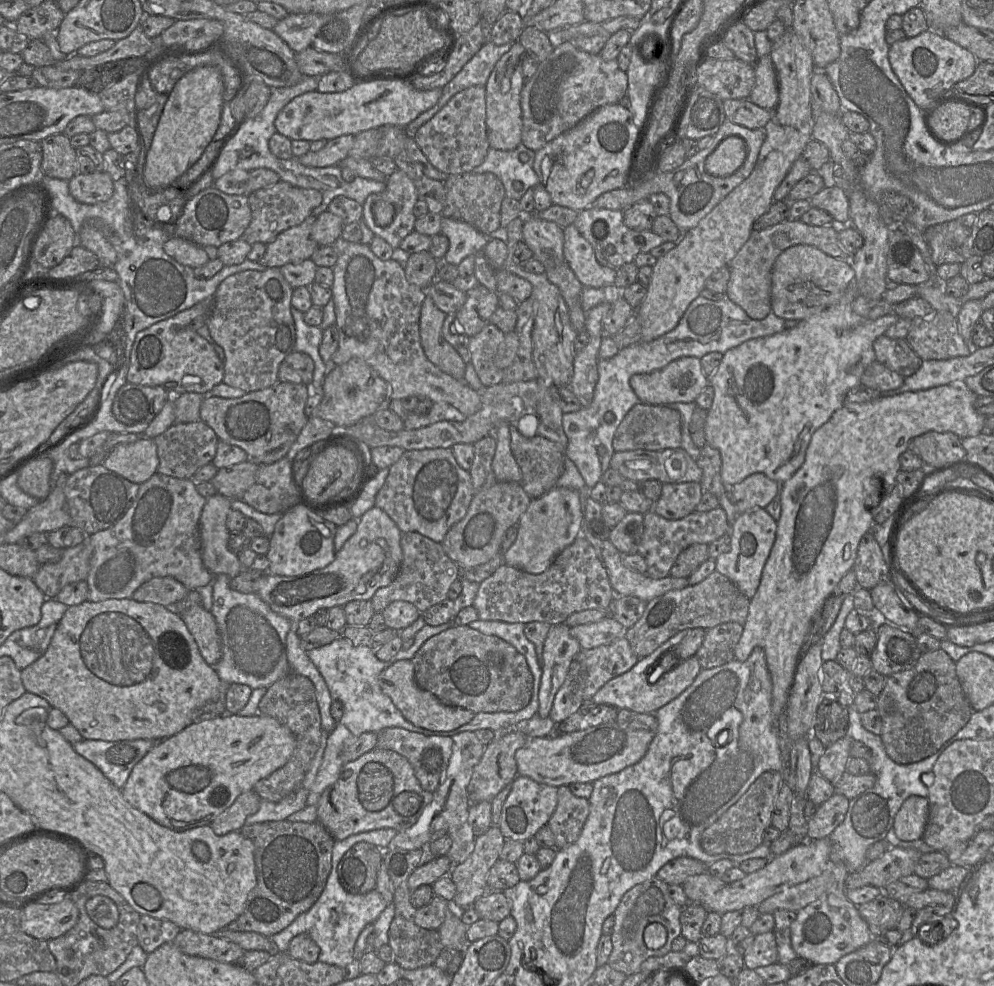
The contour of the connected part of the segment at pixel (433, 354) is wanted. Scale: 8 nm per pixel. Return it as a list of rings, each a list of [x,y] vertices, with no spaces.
[[[426,294],[421,306],[419,332],[421,344],[427,358],[440,370],[454,377],[462,383],[467,383],[464,376],[466,364],[457,350],[444,338],[442,333],[446,313],[440,310],[434,303],[432,297]]]

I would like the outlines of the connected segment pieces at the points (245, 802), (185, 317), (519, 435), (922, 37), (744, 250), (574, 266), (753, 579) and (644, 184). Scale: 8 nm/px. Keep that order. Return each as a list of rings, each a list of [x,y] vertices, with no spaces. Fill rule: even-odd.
[[[253,790],[243,792],[228,809],[211,822],[212,830],[217,835],[239,831],[245,825],[246,818],[257,812],[261,800]]]
[[[208,297],[191,308],[138,332],[132,346],[127,382],[161,386],[178,394],[196,392],[203,395],[223,382],[224,363],[207,340],[189,328],[194,319],[208,317],[212,310],[213,297]]]
[[[509,425],[511,451],[522,471],[521,486],[532,498],[539,498],[556,487],[564,472],[564,452],[540,435],[526,436],[516,425]]]
[[[929,30],[889,46],[888,59],[893,72],[922,114],[929,112],[945,96],[952,95],[949,93],[952,86],[970,77],[978,61],[966,49]]]
[[[788,219],[769,228],[752,231],[747,242],[728,264],[730,278],[725,297],[740,306],[747,315],[756,320],[764,319],[771,311],[772,269],[777,257],[795,245],[810,245],[825,254],[850,264],[851,256],[840,245],[834,226],[810,226],[800,220]]]
[[[575,225],[565,227],[563,234],[565,261],[581,284],[592,288],[613,287],[616,269],[598,262],[592,246]]]
[[[753,508],[738,514],[730,526],[730,549],[719,555],[716,571],[727,577],[749,600],[755,595],[764,565],[776,537],[777,522],[763,508]]]
[[[726,119],[713,136],[711,144],[705,149],[699,150],[691,158],[687,158],[684,163],[675,170],[667,173],[658,172],[647,180],[639,180],[632,187],[626,186],[605,192],[593,202],[592,207],[624,211],[635,203],[648,200],[652,194],[663,193],[670,201],[669,217],[681,232],[685,233],[694,228],[720,201],[750,176],[756,165],[764,139],[765,131],[763,128],[752,130]],[[731,136],[741,138],[746,145],[746,159],[743,165],[727,177],[715,177],[708,174],[705,170],[707,157],[724,139]]]

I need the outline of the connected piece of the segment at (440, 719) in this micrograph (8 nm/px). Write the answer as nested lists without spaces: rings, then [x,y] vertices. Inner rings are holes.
[[[399,660],[379,674],[379,684],[400,710],[402,715],[415,726],[436,731],[451,731],[469,723],[475,713],[462,707],[443,704],[434,694],[420,688],[415,680],[414,665],[411,660]]]

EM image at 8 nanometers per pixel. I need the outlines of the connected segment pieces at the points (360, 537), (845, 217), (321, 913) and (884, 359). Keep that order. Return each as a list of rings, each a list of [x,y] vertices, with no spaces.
[[[374,506],[358,519],[356,532],[344,543],[341,550],[336,552],[335,559],[329,565],[298,576],[264,573],[259,580],[257,594],[273,612],[287,618],[292,623],[313,616],[319,609],[343,607],[353,600],[371,600],[375,592],[379,588],[388,586],[399,571],[402,563],[400,544],[402,533],[385,511]]]
[[[825,187],[809,201],[814,208],[822,209],[832,216],[832,225],[850,225],[849,201],[840,187]]]
[[[383,828],[355,834],[344,840],[336,840],[332,853],[332,869],[324,891],[309,910],[300,914],[290,925],[270,937],[275,950],[287,953],[291,939],[300,933],[306,933],[320,948],[318,958],[320,962],[342,969],[351,963],[354,960],[354,947],[359,935],[367,925],[375,922],[388,904],[376,889],[367,894],[347,892],[338,879],[338,863],[356,843],[368,842],[376,847],[386,848],[396,833],[397,831],[392,828]]]
[[[881,335],[874,341],[873,348],[876,361],[904,378],[918,371],[923,362],[905,339],[891,339],[886,335]]]

